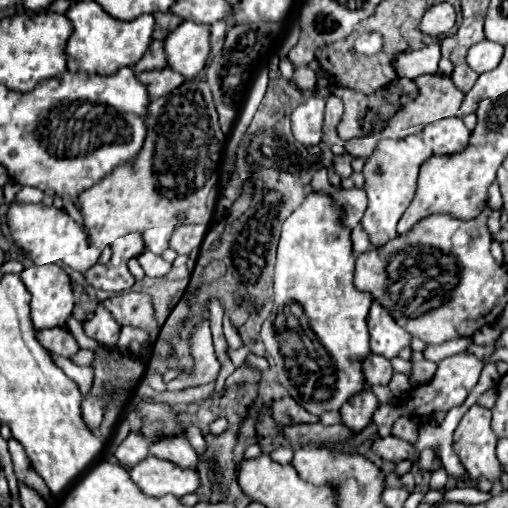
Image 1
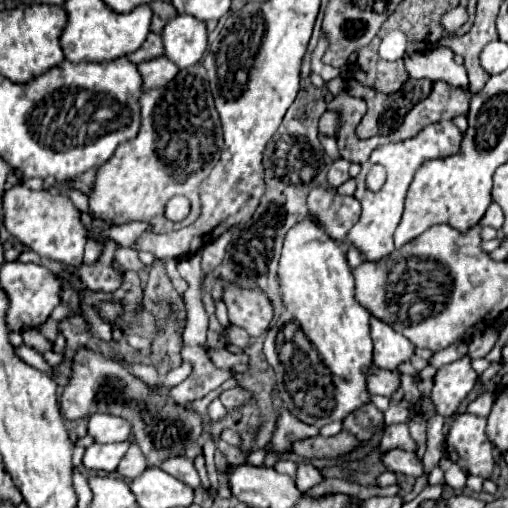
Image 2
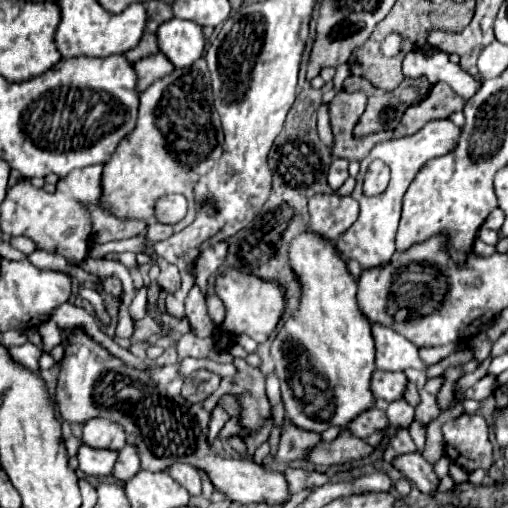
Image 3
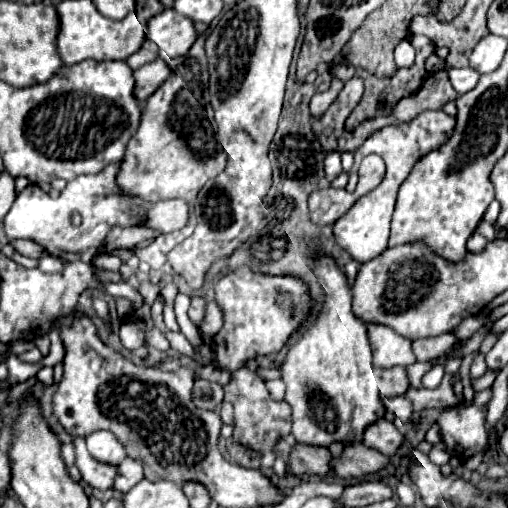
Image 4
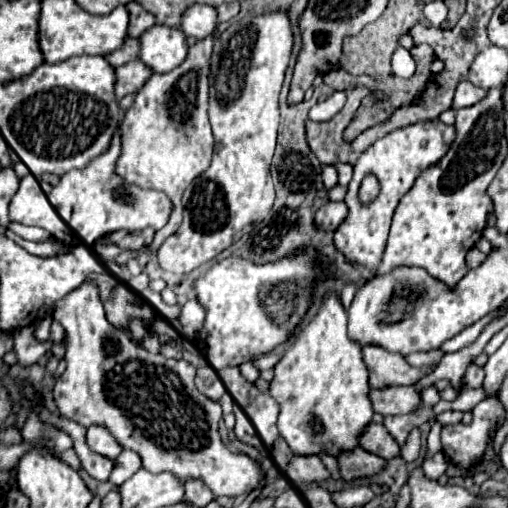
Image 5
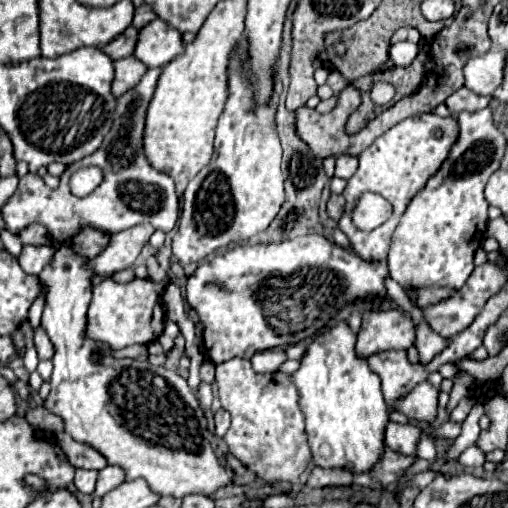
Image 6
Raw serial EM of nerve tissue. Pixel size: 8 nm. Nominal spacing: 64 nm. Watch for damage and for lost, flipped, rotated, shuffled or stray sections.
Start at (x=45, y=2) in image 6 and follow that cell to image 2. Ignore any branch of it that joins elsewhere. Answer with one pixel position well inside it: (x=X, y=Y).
(x=94, y=33)

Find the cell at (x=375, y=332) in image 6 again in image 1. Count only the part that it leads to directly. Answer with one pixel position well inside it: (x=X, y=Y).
(x=437, y=290)

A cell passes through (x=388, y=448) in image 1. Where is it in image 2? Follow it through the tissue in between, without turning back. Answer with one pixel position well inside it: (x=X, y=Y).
(x=399, y=461)

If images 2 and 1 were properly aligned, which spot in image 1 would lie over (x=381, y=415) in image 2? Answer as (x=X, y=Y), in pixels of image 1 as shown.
(x=385, y=408)

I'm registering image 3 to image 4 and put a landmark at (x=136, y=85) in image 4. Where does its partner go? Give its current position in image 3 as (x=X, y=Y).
(x=131, y=77)

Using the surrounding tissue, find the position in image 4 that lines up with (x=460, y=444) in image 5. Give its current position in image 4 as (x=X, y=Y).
(x=463, y=431)

